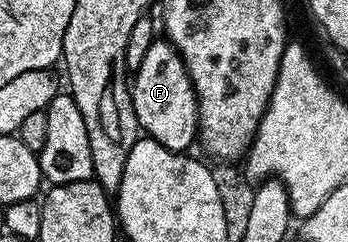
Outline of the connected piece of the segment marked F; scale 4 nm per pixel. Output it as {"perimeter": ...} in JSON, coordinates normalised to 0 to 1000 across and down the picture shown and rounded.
{"perimeter":[[[448,161],[437,194],[425,194],[425,215],[414,227],[414,260],[402,260],[402,277],[379,318],[379,397],[399,537],[428,579],[483,607],[483,624],[497,632],[534,632],[555,583],[560,595],[569,566],[569,401],[557,388],[557,347],[523,252],[523,231],[486,165]]]}

